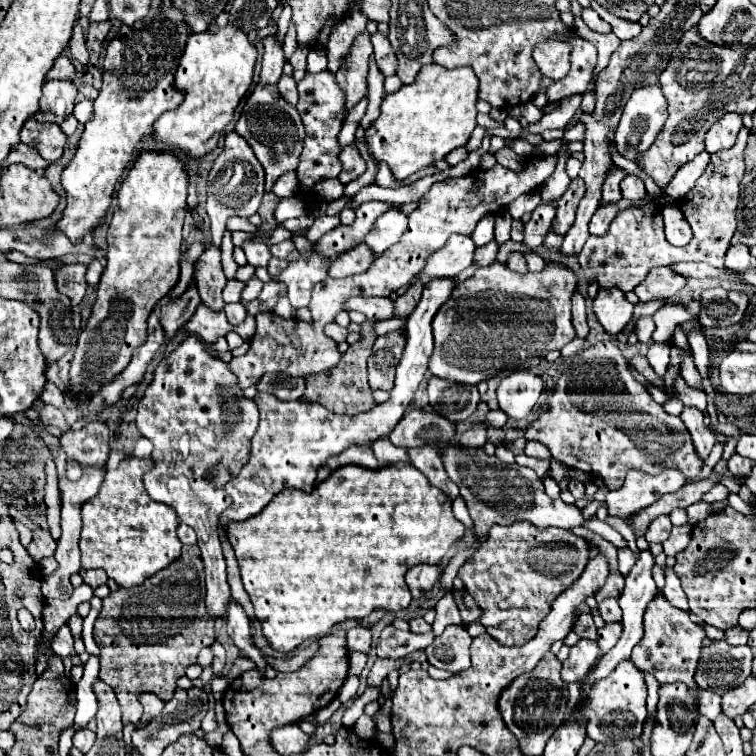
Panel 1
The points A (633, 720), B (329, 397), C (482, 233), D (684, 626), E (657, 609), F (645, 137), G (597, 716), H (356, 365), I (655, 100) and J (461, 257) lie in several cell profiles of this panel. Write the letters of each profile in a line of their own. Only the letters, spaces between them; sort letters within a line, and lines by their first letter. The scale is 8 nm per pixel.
A G
B H
C
D E
F I
J

